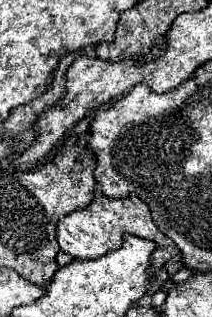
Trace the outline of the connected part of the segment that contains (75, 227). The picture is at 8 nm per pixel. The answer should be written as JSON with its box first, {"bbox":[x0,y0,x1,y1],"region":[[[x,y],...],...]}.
{"bbox":[56,196,179,270],"region":[[[98,196],[88,208],[64,216],[58,222],[58,230],[56,230],[60,250],[70,254],[72,258],[80,258],[80,260],[94,260],[94,258],[100,258],[102,254],[114,250],[116,246],[122,244],[122,236],[126,232],[156,242],[157,248],[152,254],[152,270],[160,270],[164,264],[179,253],[174,242],[156,228],[156,224],[152,222],[148,204],[142,202],[138,196],[128,196],[126,200],[124,198],[110,200],[106,196]]]}

